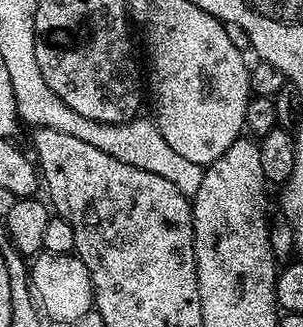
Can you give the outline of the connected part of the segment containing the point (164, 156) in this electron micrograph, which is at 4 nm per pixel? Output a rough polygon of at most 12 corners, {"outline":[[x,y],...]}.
{"outline":[[69,115],[71,137],[199,193],[202,164],[175,153],[152,118],[96,123]]}

